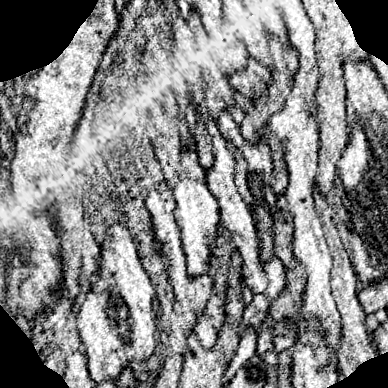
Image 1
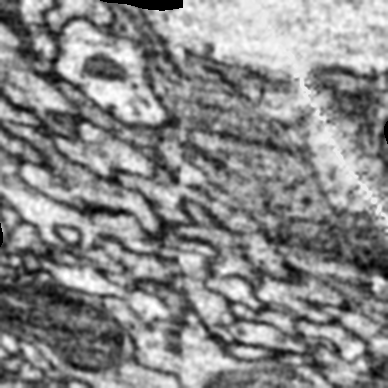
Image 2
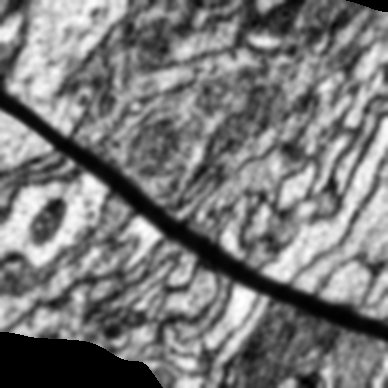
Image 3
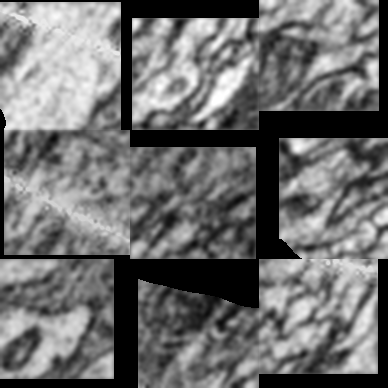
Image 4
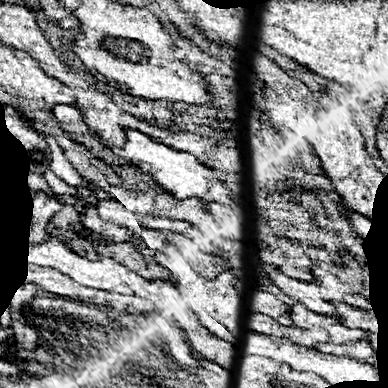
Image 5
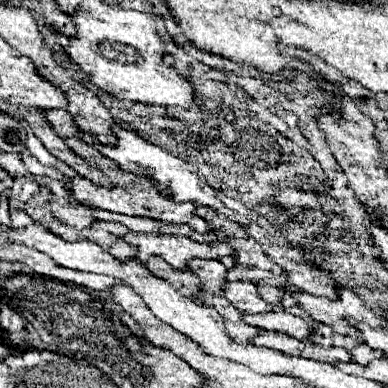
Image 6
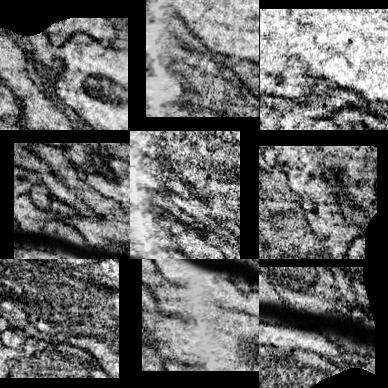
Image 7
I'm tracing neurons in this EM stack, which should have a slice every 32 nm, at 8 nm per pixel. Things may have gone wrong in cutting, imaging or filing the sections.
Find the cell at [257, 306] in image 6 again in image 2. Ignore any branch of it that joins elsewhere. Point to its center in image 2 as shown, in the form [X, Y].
[237, 291]

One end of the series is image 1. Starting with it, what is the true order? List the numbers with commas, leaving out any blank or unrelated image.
1, 5, 6, 3, 7, 4, 2

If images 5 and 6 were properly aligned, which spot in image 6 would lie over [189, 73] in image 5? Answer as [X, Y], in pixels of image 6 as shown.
[183, 77]

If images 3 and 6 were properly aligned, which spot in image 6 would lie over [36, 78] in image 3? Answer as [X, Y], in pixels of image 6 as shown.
[297, 22]

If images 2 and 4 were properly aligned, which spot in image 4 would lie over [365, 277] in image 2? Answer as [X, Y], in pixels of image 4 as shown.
[207, 344]

